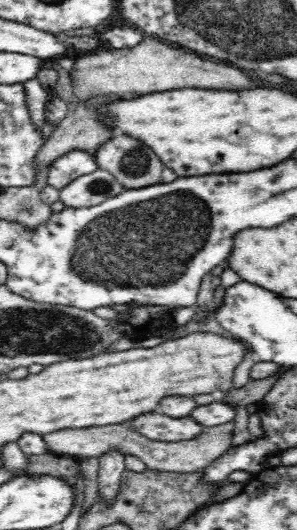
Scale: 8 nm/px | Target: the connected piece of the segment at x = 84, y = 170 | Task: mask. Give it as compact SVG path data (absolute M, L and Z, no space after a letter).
M73 150L55 162L48 168L47 185L61 191L67 184L84 174L91 174L97 170L94 161L94 153Z

